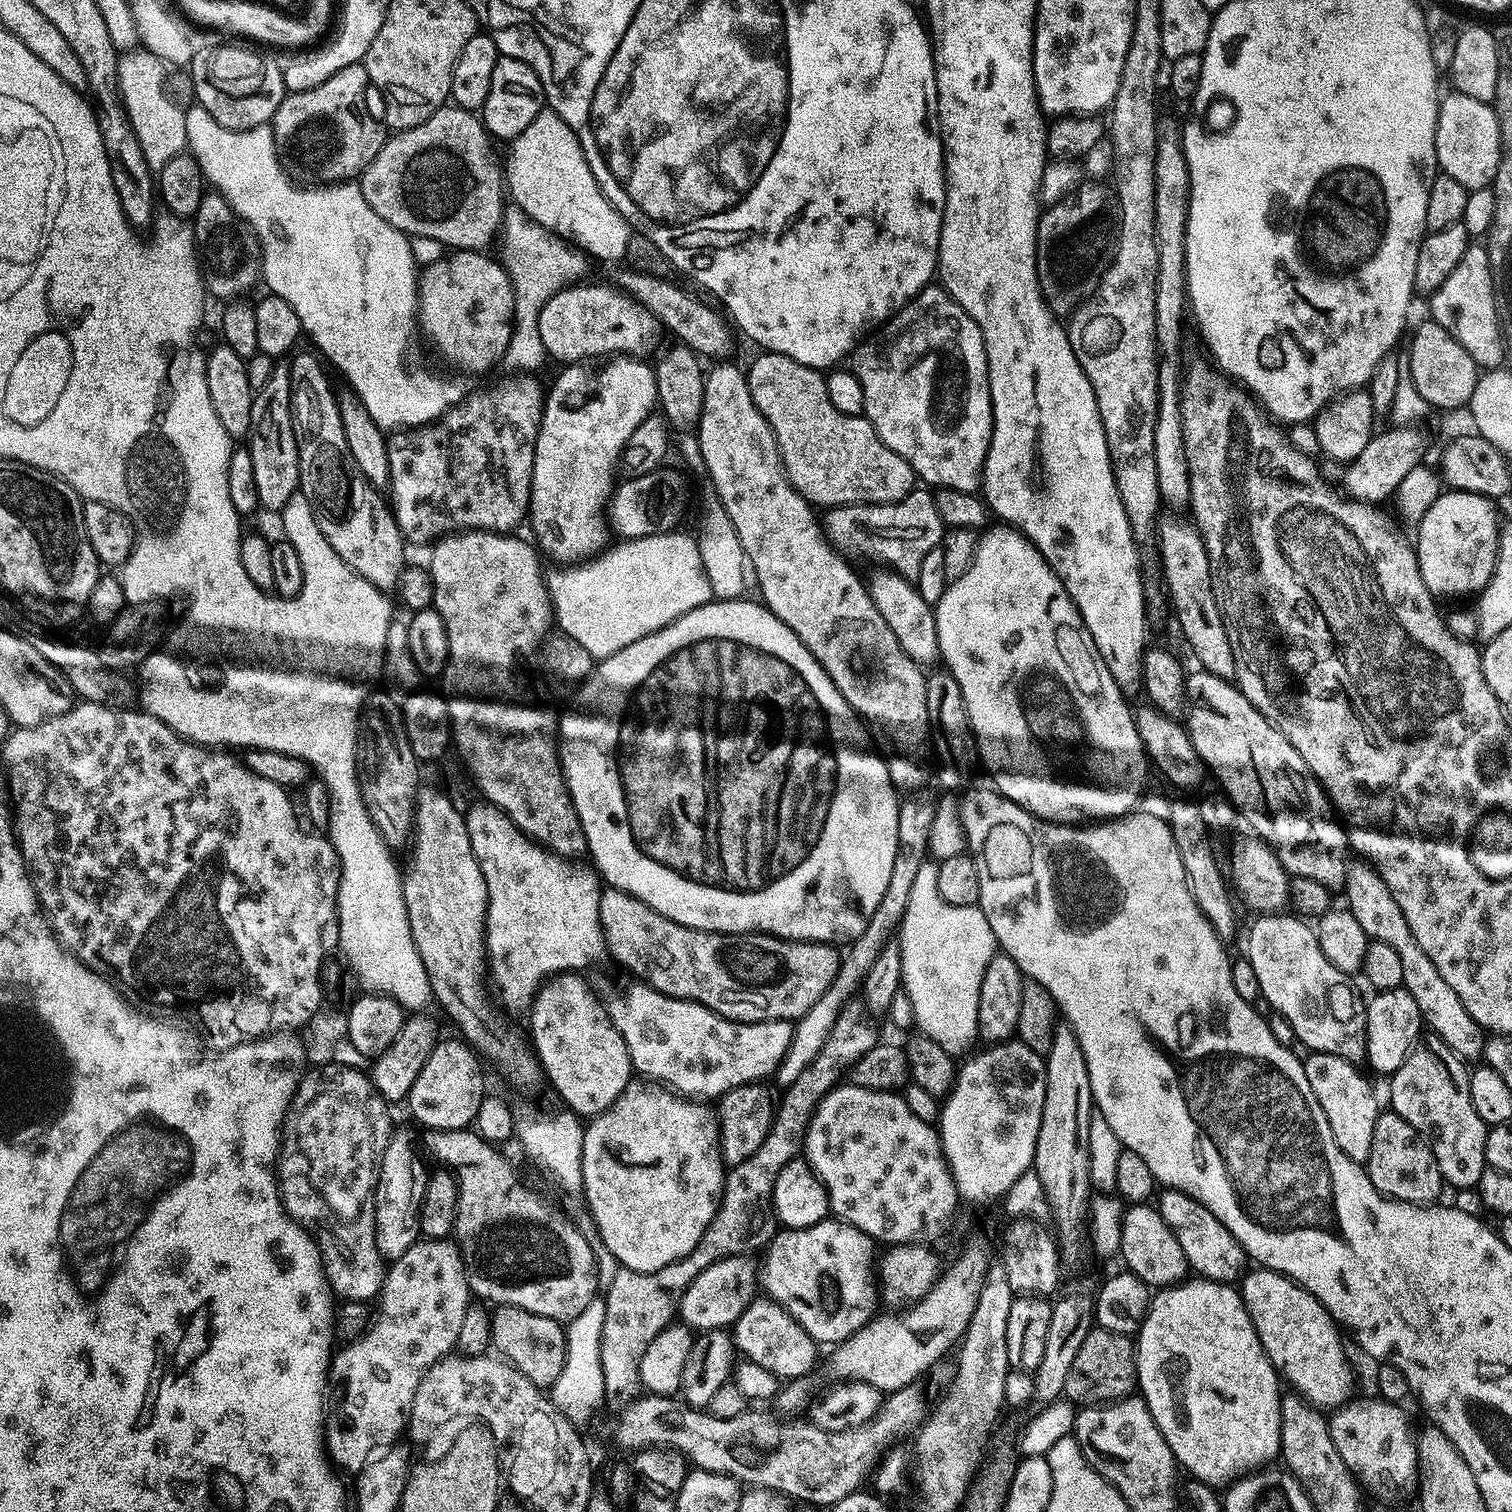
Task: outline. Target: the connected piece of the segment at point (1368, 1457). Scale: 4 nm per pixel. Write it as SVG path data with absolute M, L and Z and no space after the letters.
M1349 1399L1346 1404L1352 1412L1372 1412L1368 1416L1368 1424L1364 1424L1350 1437L1348 1444L1352 1452L1345 1451L1343 1463L1348 1464L1352 1472L1360 1475L1359 1483L1369 1488L1380 1500L1388 1504L1400 1504L1417 1495L1418 1492L1418 1461L1414 1443L1414 1428L1408 1425L1408 1416L1399 1403L1390 1400L1355 1400Z

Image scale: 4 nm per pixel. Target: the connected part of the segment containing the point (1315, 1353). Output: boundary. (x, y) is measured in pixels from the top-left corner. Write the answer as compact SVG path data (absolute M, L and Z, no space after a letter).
M1263 1266L1257 1267L1255 1270L1257 1272L1250 1273L1251 1271L1249 1271L1243 1277L1242 1299L1269 1362L1283 1379L1285 1376L1308 1399L1309 1405L1320 1410L1336 1408L1340 1403L1341 1407L1350 1396L1348 1391L1352 1388L1352 1372L1348 1369L1348 1356L1344 1353L1344 1340L1340 1337L1342 1332L1336 1321L1324 1309L1322 1302L1318 1302L1318 1298L1314 1298L1314 1294L1310 1294L1289 1276L1284 1276L1281 1272L1274 1272Z

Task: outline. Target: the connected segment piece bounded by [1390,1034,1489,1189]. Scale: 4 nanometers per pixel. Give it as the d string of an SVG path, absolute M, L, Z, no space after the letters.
M1435 1034L1425 1035L1416 1041L1416 1045L1408 1053L1406 1062L1402 1062L1400 1069L1391 1073L1392 1104L1390 1108L1403 1120L1410 1122L1410 1126L1414 1126L1417 1132L1427 1137L1432 1145L1434 1158L1440 1167L1441 1177L1447 1183L1449 1180L1456 1188L1475 1189L1486 1169L1484 1147L1489 1125L1484 1124L1482 1118L1478 1118L1478 1110L1474 1110L1474 1102L1470 1098L1469 1075L1465 1061L1452 1052L1450 1046L1446 1046L1446 1042L1442 1042Z

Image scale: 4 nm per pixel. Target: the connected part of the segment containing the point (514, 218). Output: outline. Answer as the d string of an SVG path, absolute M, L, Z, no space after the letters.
M515 202L505 205L502 217L502 254L498 256L511 282L514 294L513 329L503 363L520 374L532 374L549 359L546 346L542 346L542 334L537 330L539 314L556 292L577 283L588 270L587 255L556 233L529 219Z

